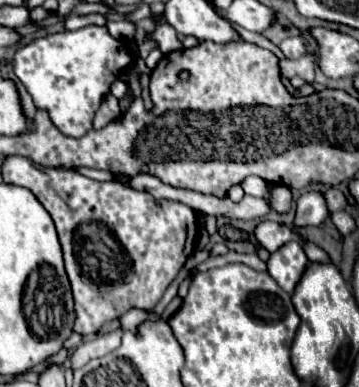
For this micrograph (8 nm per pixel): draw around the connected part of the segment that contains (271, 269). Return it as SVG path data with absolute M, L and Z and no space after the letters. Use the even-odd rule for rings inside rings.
M289 240L283 244L279 250L275 250L269 260L267 260L267 272L277 280L277 284L285 292L293 292L295 284L299 282L305 266L307 266L307 256L303 254L299 242Z

